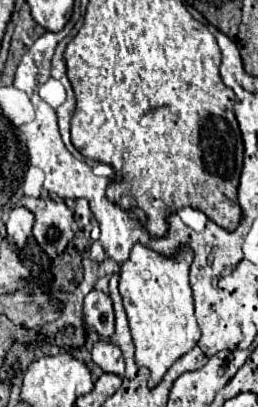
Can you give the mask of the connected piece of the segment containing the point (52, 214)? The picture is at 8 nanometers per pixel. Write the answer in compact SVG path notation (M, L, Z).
M21 198L19 206L27 206L35 214L33 236L49 258L59 256L73 238L73 212L63 200L51 198Z

